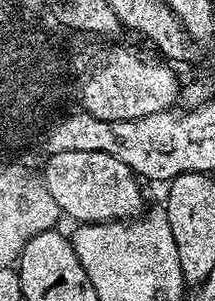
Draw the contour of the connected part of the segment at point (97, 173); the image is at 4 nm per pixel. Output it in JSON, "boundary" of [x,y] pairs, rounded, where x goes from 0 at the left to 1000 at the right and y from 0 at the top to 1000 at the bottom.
{"boundary":[[[256,505],[209,525],[205,595],[293,721],[330,718],[363,744],[507,744],[516,731],[637,721],[665,701],[665,615],[558,525],[386,505]]]}

